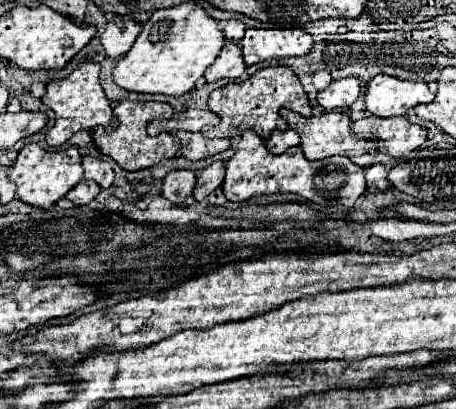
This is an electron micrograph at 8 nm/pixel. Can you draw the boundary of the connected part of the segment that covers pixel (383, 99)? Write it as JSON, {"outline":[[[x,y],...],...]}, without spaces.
{"outline":[[[377,74],[367,84],[365,92],[367,112],[379,118],[405,116],[409,108],[415,108],[417,104],[427,104],[433,98],[435,96],[431,94],[425,82],[399,80],[385,74]]]}

